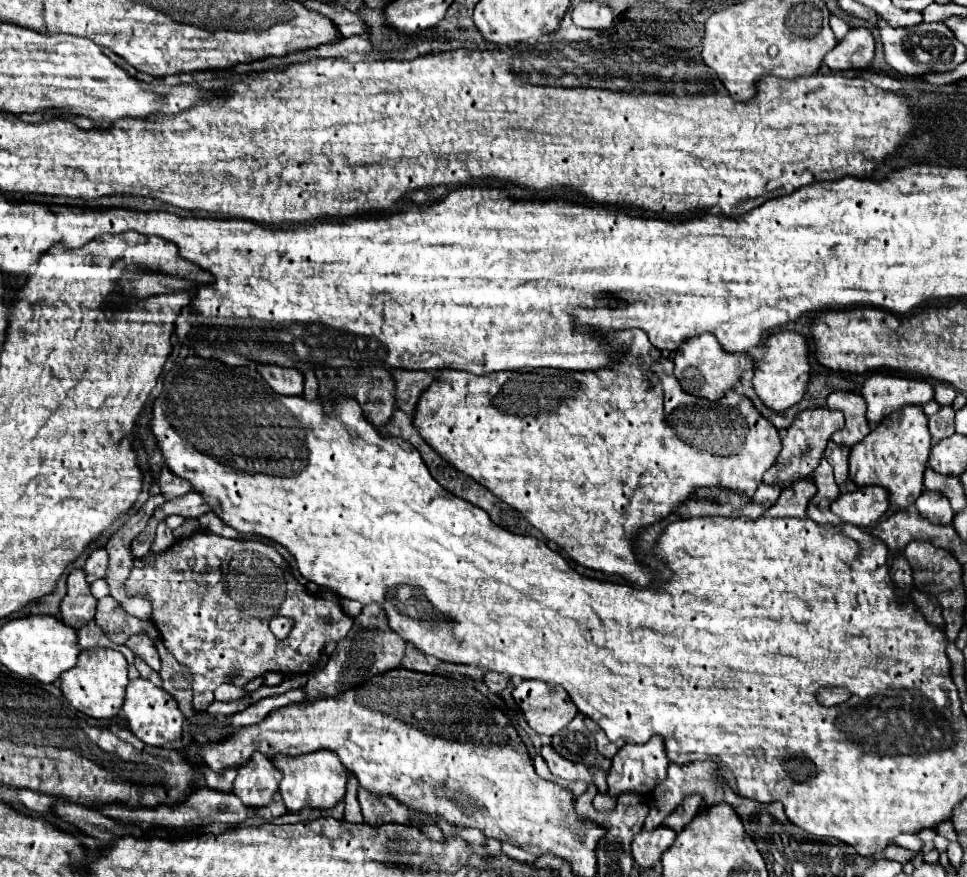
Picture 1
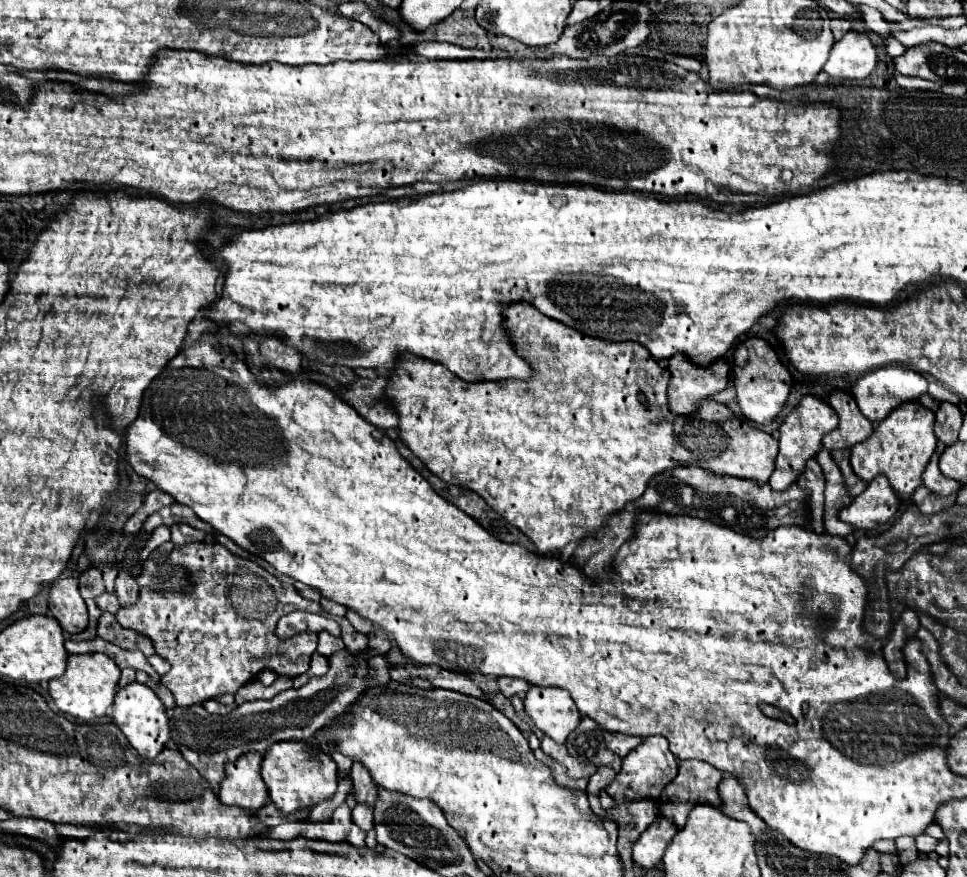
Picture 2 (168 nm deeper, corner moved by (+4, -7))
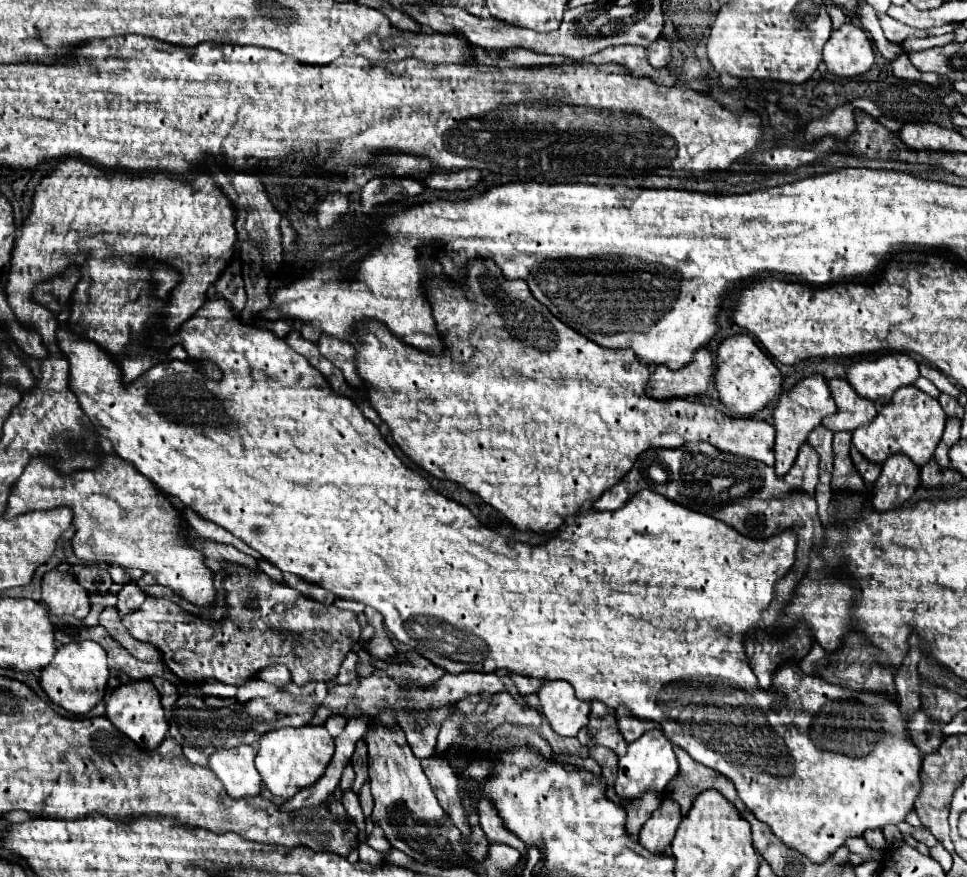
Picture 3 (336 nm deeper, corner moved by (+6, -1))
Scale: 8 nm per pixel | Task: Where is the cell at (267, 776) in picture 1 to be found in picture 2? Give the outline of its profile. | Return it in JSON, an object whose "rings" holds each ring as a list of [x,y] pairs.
{"rings":[[[244,753],[226,765],[226,779],[220,785],[220,801],[248,811],[258,811],[268,803],[268,787],[260,775],[260,753]]]}

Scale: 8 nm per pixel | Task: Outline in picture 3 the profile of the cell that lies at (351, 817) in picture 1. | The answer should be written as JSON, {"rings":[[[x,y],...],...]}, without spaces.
{"rings":[[[330,715],[324,725],[328,727],[328,731],[330,731],[332,737],[338,737],[342,733],[344,725],[346,725],[346,717],[344,715]]]}

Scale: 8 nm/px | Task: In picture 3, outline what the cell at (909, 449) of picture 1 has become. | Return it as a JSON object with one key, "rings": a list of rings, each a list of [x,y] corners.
{"rings":[[[914,385],[902,387],[894,393],[894,399],[890,399],[890,403],[886,403],[870,423],[866,423],[866,427],[858,427],[858,431],[852,433],[852,443],[872,463],[884,463],[884,459],[894,453],[906,453],[922,467],[934,455],[934,449],[942,439],[946,419],[948,417],[938,399],[926,395]]]}

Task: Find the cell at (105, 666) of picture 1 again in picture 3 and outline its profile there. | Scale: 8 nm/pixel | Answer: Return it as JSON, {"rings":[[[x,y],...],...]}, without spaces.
{"rings":[[[78,641],[60,645],[54,653],[54,659],[40,673],[40,685],[52,703],[64,707],[72,715],[90,713],[104,697],[108,683],[108,665],[106,651],[96,641]]]}

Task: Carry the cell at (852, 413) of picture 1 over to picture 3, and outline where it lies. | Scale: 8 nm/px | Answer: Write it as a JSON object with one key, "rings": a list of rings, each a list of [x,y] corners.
{"rings":[[[834,377],[828,386],[837,405],[836,413],[822,421],[830,431],[854,431],[876,417],[876,405],[870,399],[862,399],[846,379]]]}

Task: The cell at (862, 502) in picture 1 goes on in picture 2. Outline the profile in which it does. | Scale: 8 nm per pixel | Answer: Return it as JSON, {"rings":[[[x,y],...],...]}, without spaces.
{"rings":[[[878,475],[868,483],[868,487],[844,507],[838,517],[856,529],[874,529],[886,523],[898,509],[900,499],[892,491],[886,477]]]}

